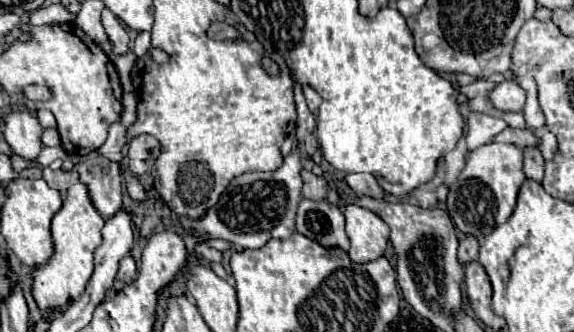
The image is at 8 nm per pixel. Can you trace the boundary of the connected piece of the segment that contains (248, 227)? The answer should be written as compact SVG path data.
M295 82L295 102L297 102L297 144L291 150L289 156L285 156L285 162L275 172L249 172L235 178L227 190L223 192L217 206L213 206L205 218L191 222L187 218L181 218L183 228L191 230L203 230L211 234L213 238L225 238L229 242L235 242L235 246L245 250L255 250L265 246L273 238L289 238L295 232L295 212L299 206L301 186L299 186L299 146L303 144L305 136L309 136L315 130L313 114L307 108L305 96L301 86Z

